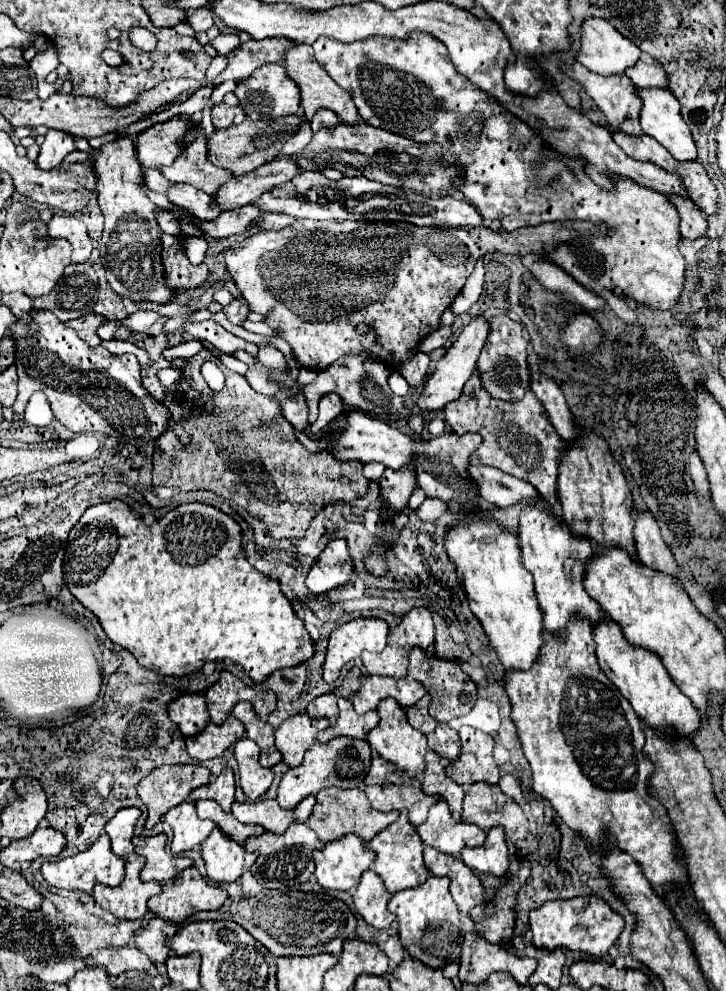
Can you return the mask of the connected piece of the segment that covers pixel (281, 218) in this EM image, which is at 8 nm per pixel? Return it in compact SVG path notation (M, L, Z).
M265 213L263 215L263 229L283 229L289 225L287 215L275 215L275 213Z

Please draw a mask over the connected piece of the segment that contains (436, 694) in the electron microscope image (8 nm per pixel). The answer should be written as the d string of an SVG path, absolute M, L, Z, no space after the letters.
M414 648L409 655L408 674L426 686L431 695L429 711L441 723L467 715L477 701L477 685L463 671L461 659L437 659L429 657L429 654L420 648Z

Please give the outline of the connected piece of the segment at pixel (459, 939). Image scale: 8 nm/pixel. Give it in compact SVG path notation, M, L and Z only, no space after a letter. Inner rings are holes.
M429 877L423 885L415 889L397 891L389 901L389 911L397 915L401 945L413 959L435 969L441 969L443 965L457 961L463 943L461 917L447 887L447 877Z

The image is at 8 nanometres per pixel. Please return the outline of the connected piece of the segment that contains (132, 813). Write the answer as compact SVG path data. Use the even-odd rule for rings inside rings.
M127 807L127 809L119 809L115 813L115 817L105 825L107 835L111 837L111 845L113 845L113 853L117 857L125 857L133 851L133 827L139 819L141 811L137 807Z

